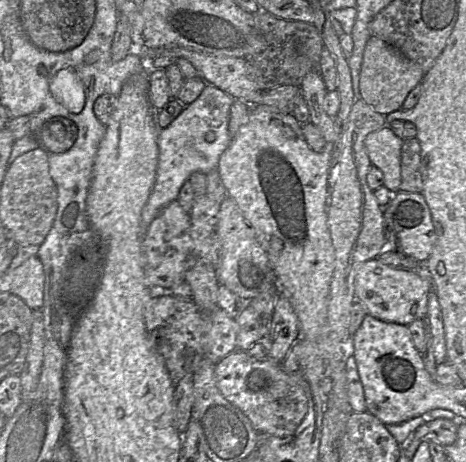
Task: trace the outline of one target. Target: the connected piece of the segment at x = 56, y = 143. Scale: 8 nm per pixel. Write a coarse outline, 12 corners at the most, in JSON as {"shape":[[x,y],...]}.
{"shape":[[63,116],[47,120],[36,139],[51,153],[68,151],[77,125]]}

